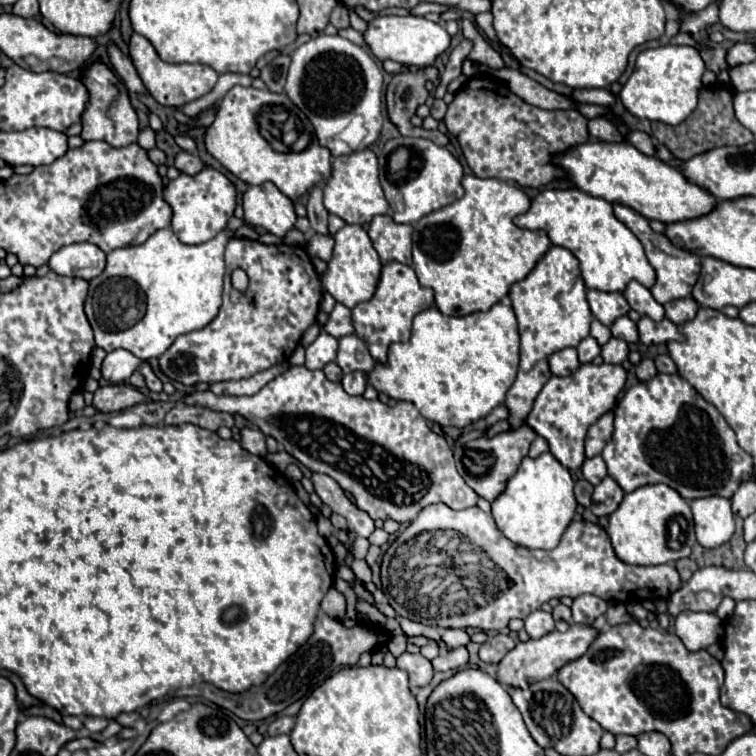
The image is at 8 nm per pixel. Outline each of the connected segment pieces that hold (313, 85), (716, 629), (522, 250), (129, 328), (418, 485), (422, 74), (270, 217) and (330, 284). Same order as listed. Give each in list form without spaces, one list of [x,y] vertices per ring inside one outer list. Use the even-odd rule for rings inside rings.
[[[320,33],[308,39],[306,43],[298,45],[292,53],[292,63],[290,63],[288,81],[286,81],[284,91],[292,99],[292,103],[310,119],[320,145],[328,147],[334,157],[348,153],[348,149],[334,151],[332,143],[328,143],[326,139],[338,135],[350,123],[354,115],[362,115],[366,129],[368,129],[368,135],[360,143],[358,149],[366,149],[380,135],[380,129],[382,129],[382,111],[380,111],[382,71],[378,69],[368,49],[356,43],[350,43],[348,39],[340,35]]]
[[[682,611],[674,619],[674,631],[688,651],[708,649],[708,645],[714,645],[724,637],[722,619],[714,613]]]
[[[466,175],[462,179],[464,197],[424,215],[420,221],[414,223],[414,271],[422,287],[434,289],[436,307],[444,315],[468,315],[474,311],[488,311],[494,303],[508,295],[512,283],[522,281],[536,261],[548,251],[550,239],[544,231],[526,231],[514,225],[514,217],[528,211],[530,199],[528,195],[500,179],[480,179],[476,175]]]
[[[160,229],[142,245],[110,251],[106,269],[90,281],[86,297],[96,345],[104,351],[128,349],[144,361],[160,357],[178,335],[206,327],[222,305],[224,249],[232,237],[230,229],[222,229],[206,243],[186,245],[172,229]]]
[[[304,365],[290,367],[286,373],[278,375],[266,387],[262,387],[256,395],[216,397],[212,391],[196,391],[186,397],[184,403],[244,415],[264,435],[272,435],[306,469],[326,473],[336,479],[340,487],[354,497],[356,507],[366,511],[372,519],[394,519],[404,523],[412,521],[430,503],[444,503],[458,511],[474,507],[478,501],[478,495],[458,475],[452,449],[448,447],[444,435],[434,433],[426,425],[426,419],[418,413],[414,403],[398,401],[394,407],[388,407],[378,399],[368,401],[364,397],[352,397],[342,389],[340,383],[328,381],[322,371],[310,371]]]
[[[424,67],[416,73],[412,71],[396,73],[386,89],[386,109],[390,121],[398,127],[398,131],[404,137],[424,137],[434,141],[436,145],[446,145],[448,137],[444,133],[418,129],[410,123],[410,117],[428,97],[428,91],[424,87],[426,81],[434,81],[434,79],[438,79],[436,67]]]
[[[274,183],[248,187],[242,195],[242,207],[244,223],[262,227],[264,231],[278,237],[284,237],[284,233],[296,223],[292,201],[280,193]]]
[[[344,225],[344,229],[340,229],[334,235],[334,239],[336,239],[334,255],[328,263],[328,269],[320,275],[322,289],[330,293],[338,303],[352,309],[356,303],[368,301],[374,295],[382,263],[380,263],[378,253],[372,247],[368,233],[360,225]]]

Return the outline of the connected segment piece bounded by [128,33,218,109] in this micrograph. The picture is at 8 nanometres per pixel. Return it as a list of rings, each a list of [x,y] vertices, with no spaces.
[[[132,33],[132,35],[130,35],[130,45],[128,45],[128,49],[130,49],[130,59],[132,59],[138,75],[142,77],[146,89],[148,89],[150,95],[152,95],[160,105],[164,105],[164,107],[176,107],[176,109],[180,109],[182,105],[200,99],[202,95],[206,95],[206,93],[216,85],[218,73],[216,73],[212,67],[200,65],[200,63],[180,63],[180,65],[166,63],[166,61],[162,61],[162,59],[156,55],[152,43],[150,43],[146,37],[138,35],[138,33]]]

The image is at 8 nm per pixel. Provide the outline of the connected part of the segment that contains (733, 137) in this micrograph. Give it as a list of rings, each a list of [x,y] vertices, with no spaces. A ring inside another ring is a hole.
[[[722,85],[702,89],[698,97],[698,107],[680,125],[652,121],[652,133],[658,139],[658,143],[666,145],[678,159],[692,159],[692,155],[698,155],[714,147],[726,147],[726,145],[740,147],[754,139],[754,135],[746,127],[742,127],[734,117],[732,91],[730,87],[722,87]]]

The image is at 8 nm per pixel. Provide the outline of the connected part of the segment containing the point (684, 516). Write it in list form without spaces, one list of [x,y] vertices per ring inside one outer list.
[[[654,483],[624,495],[620,507],[610,515],[606,529],[616,555],[630,565],[660,565],[688,557],[696,545],[692,511],[686,499],[672,487]]]

